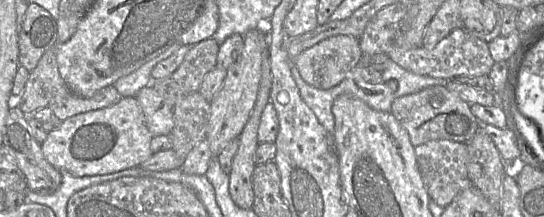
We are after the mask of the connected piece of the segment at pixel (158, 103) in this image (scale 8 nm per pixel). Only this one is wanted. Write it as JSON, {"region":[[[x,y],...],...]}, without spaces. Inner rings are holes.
{"region":[[[151,85],[141,88],[134,97],[153,137],[168,135],[174,127],[173,107]]]}

